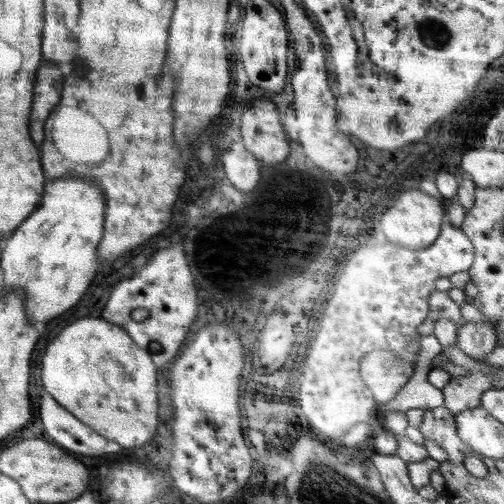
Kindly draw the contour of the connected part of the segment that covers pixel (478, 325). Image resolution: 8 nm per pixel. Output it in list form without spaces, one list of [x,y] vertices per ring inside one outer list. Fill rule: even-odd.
[[[464,321],[458,326],[456,343],[464,354],[483,361],[487,354],[498,347],[495,328],[482,321]]]

